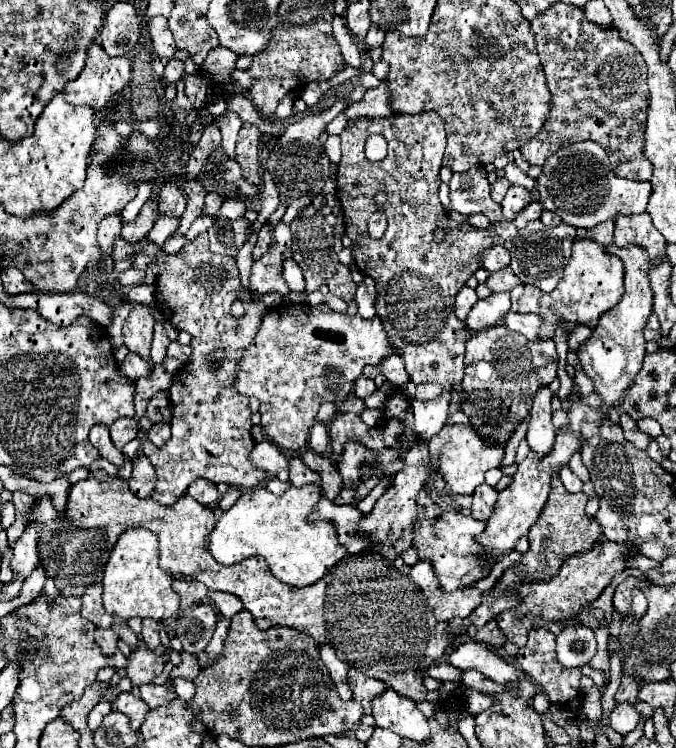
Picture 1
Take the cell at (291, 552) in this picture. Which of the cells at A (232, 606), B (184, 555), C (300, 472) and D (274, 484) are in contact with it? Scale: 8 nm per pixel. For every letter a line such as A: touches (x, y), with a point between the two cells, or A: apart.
A: apart
B: touches (267, 564)
C: touches (306, 484)
D: touches (272, 492)

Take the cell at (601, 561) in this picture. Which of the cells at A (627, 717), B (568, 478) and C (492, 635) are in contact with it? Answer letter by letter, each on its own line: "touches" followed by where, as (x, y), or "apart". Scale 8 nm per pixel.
A: apart
B: apart
C: touches (501, 632)

